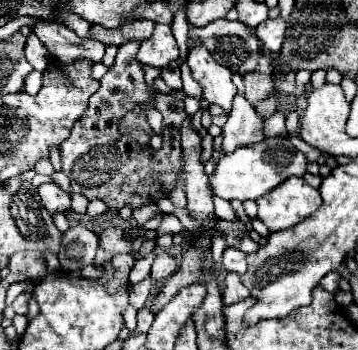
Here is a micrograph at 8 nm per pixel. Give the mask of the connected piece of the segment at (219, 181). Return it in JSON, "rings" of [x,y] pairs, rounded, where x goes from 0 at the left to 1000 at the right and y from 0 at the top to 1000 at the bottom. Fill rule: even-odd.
{"rings":[[[737,397],[715,414],[665,420],[654,437],[620,449],[592,506],[592,546],[598,557],[631,574],[648,569],[715,574],[721,563],[777,534],[777,523],[793,523],[804,506],[816,500],[849,506],[849,494],[855,494],[855,454],[804,397]]]}

